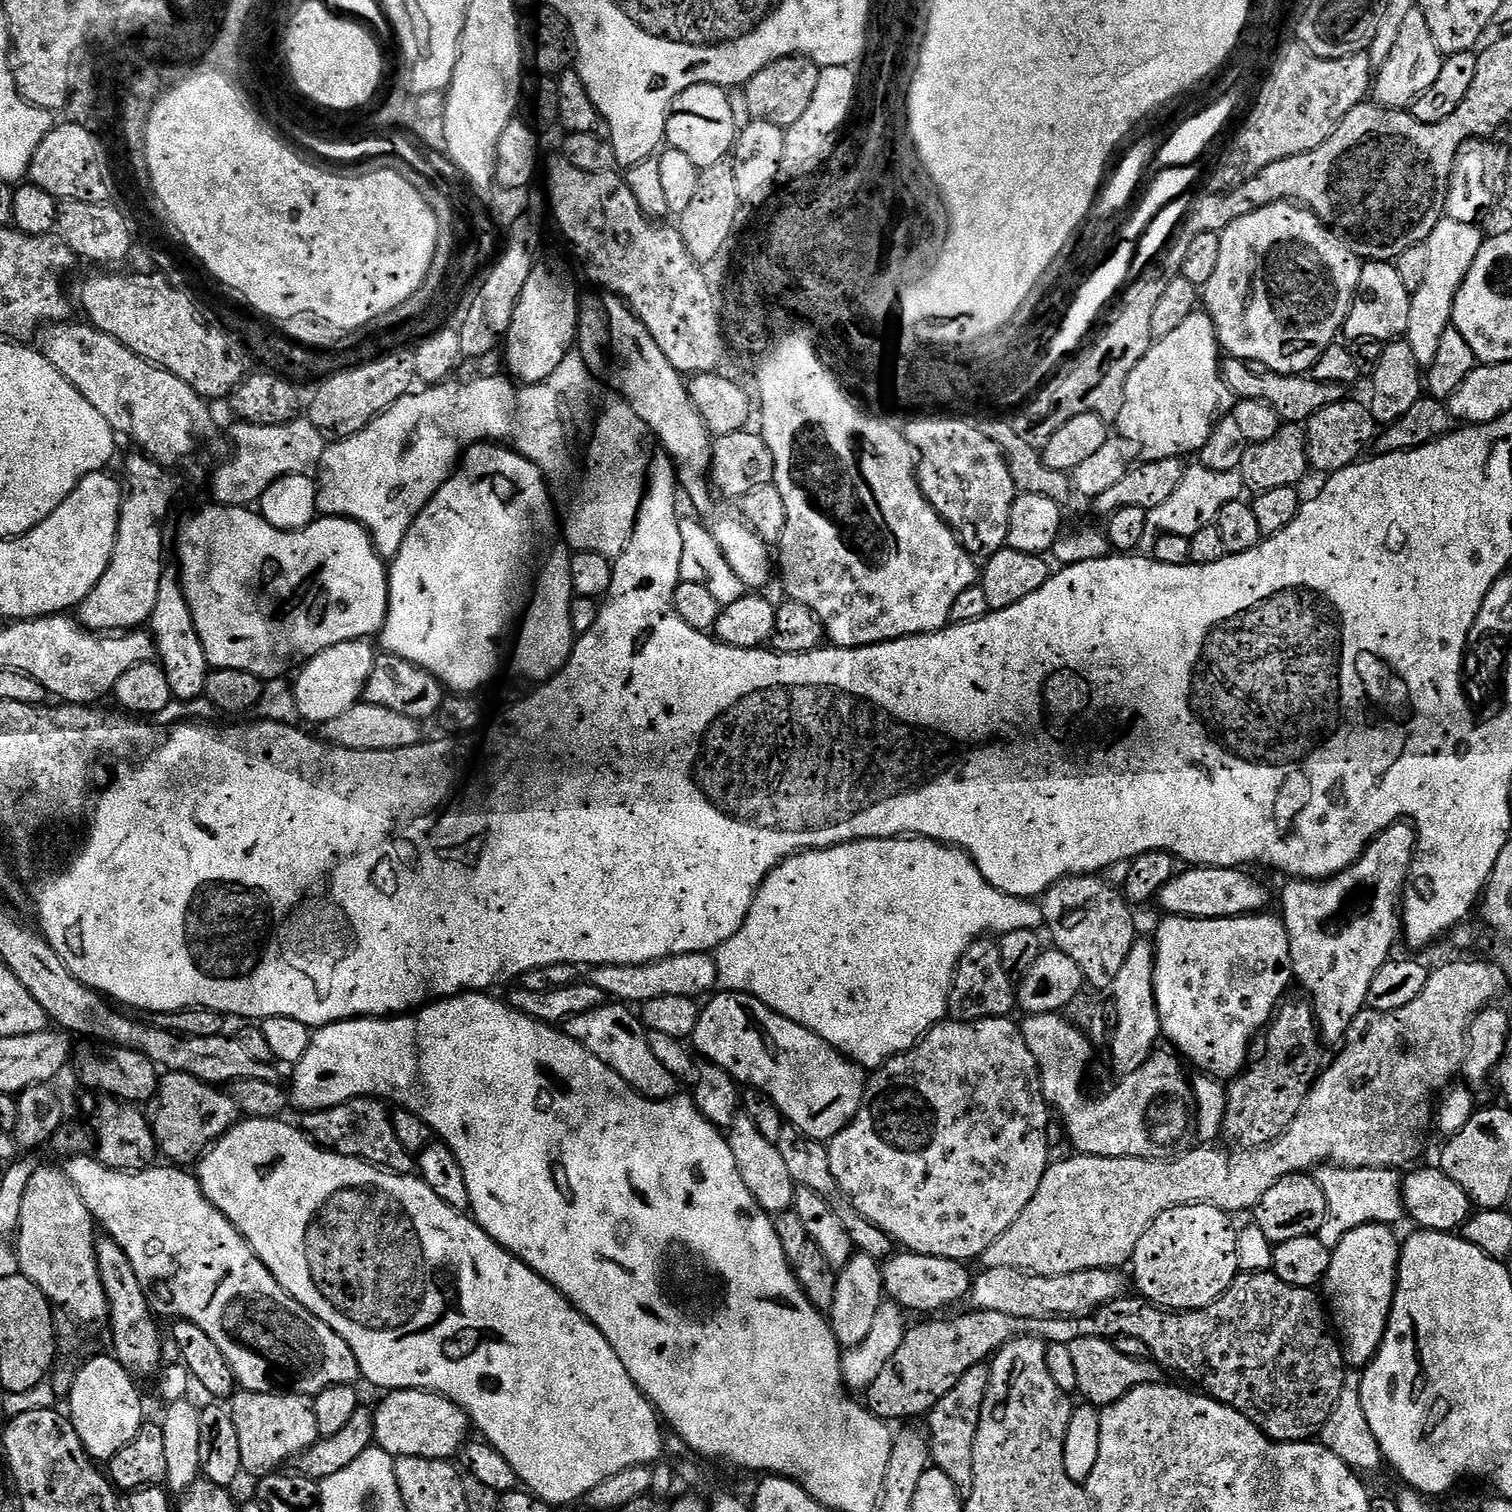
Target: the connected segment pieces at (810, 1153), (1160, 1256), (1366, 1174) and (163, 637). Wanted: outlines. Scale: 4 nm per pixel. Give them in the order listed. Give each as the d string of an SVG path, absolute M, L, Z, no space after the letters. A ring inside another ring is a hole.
M824 1142L805 1143L804 1152L796 1152L786 1155L786 1170L790 1170L792 1183L818 1194L838 1214L842 1226L846 1226L846 1234L850 1234L852 1247L861 1256L869 1256L881 1262L888 1259L894 1252L894 1241L885 1232L878 1230L874 1222L870 1222L862 1214L858 1214L856 1207L849 1202L848 1196L838 1186L834 1174L830 1174L830 1158L828 1157L828 1146Z
M1209 1204L1166 1210L1142 1234L1142 1242L1138 1242L1132 1255L1130 1269L1136 1275L1135 1291L1143 1299L1177 1312L1210 1306L1241 1271L1236 1253L1238 1232L1228 1220L1229 1213Z
M1333 1164L1321 1165L1314 1172L1316 1181L1322 1186L1326 1194L1328 1212L1326 1220L1322 1224L1322 1230L1317 1233L1319 1240L1324 1246L1330 1249L1336 1248L1338 1242L1360 1225L1366 1224L1387 1224L1395 1225L1401 1217L1405 1217L1403 1181L1401 1175L1391 1168L1337 1168Z
M165 567L162 582L158 582L154 614L150 614L146 628L156 642L158 663L164 669L166 682L170 682L173 697L178 700L192 700L204 695L210 665L198 638L198 626L194 626L194 614L184 593L179 571L175 567Z

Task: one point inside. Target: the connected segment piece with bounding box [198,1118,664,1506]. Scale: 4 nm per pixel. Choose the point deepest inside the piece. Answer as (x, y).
(425, 1299)

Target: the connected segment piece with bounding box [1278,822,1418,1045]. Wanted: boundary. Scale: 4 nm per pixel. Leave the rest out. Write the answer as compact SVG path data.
M1408 822L1392 824L1369 844L1359 860L1337 876L1330 876L1326 880L1292 878L1280 892L1278 912L1290 938L1292 975L1295 983L1301 984L1309 992L1307 995L1312 1013L1316 1015L1316 1027L1325 1045L1339 1045L1343 1041L1354 1018L1365 1011L1374 974L1378 974L1378 970L1382 970L1384 963L1393 955L1396 936L1398 940L1402 932L1402 901L1410 884L1412 861L1417 851L1418 833L1415 827Z

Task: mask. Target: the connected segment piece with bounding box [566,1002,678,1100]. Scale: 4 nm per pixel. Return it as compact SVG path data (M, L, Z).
M605 1002L599 1008L591 1008L586 1014L578 1014L567 1021L566 1031L574 1042L578 1042L590 1054L594 1054L614 1074L622 1077L630 1087L650 1100L666 1100L678 1092L678 1081L664 1069L658 1058L648 1049L648 1032L639 1015L631 1007L620 1002Z

